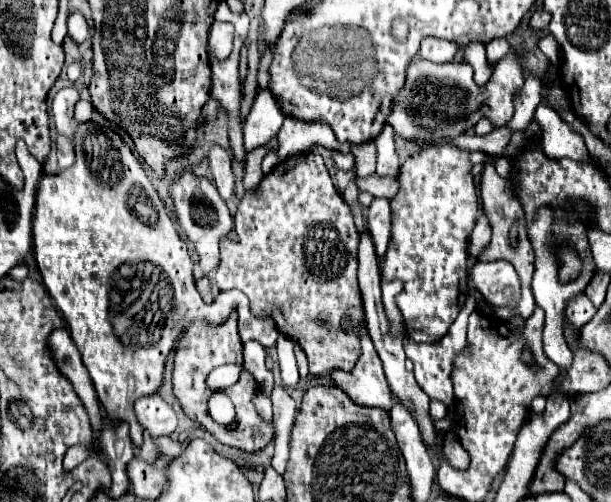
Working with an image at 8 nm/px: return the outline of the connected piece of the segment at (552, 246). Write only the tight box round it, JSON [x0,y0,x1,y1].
[527,206,595,368]

